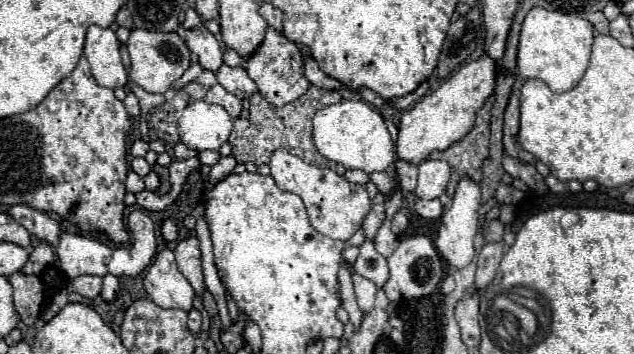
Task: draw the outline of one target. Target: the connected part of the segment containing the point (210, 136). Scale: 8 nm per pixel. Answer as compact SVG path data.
M205 100L191 102L179 120L179 136L187 148L193 150L219 150L227 142L233 118L223 106L207 104Z

